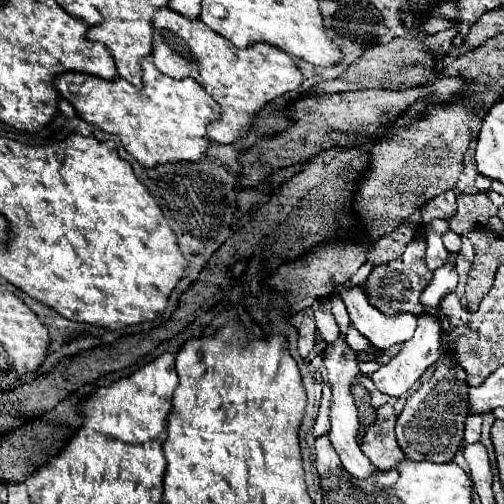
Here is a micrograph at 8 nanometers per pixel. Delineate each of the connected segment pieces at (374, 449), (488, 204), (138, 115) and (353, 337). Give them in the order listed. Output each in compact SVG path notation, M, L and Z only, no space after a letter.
M385 404L384 407L378 409L376 421L366 427L364 437L360 441L362 453L380 471L388 471L394 465L398 465L398 461L404 459L404 453L396 443L394 423L396 423L394 407Z
M486 193L458 197L458 213L448 223L450 229L462 237L461 254L459 254L462 258L473 261L474 249L468 240L468 234L476 225L486 225L488 219L496 215L496 211L498 207L488 199Z
M142 61L144 85L138 89L124 79L102 81L98 77L66 73L54 79L58 93L74 105L78 115L96 125L100 131L120 137L124 149L146 169L156 169L166 163L198 163L206 157L210 139L206 127L222 117L220 105L194 81L170 79L160 73L152 61Z
M352 323L348 325L348 331L346 331L346 341L348 341L348 345L350 345L356 353L358 353L358 351L362 351L362 349L364 349L364 351L368 351L368 353L374 351L376 355L375 360L377 360L383 353L382 350L376 348L372 349L369 341L356 331L356 327L354 327Z

